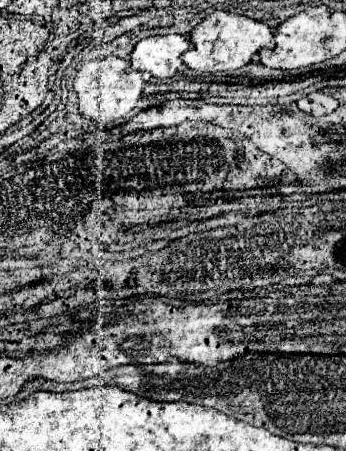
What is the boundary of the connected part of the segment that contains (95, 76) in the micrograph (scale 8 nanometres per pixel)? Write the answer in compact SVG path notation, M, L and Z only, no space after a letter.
M107 56L83 64L73 80L73 88L79 100L79 112L85 118L99 120L99 122L113 122L125 118L131 110L135 110L135 104L143 94L143 86L145 82L141 78L141 72L133 72L129 62L117 56Z

